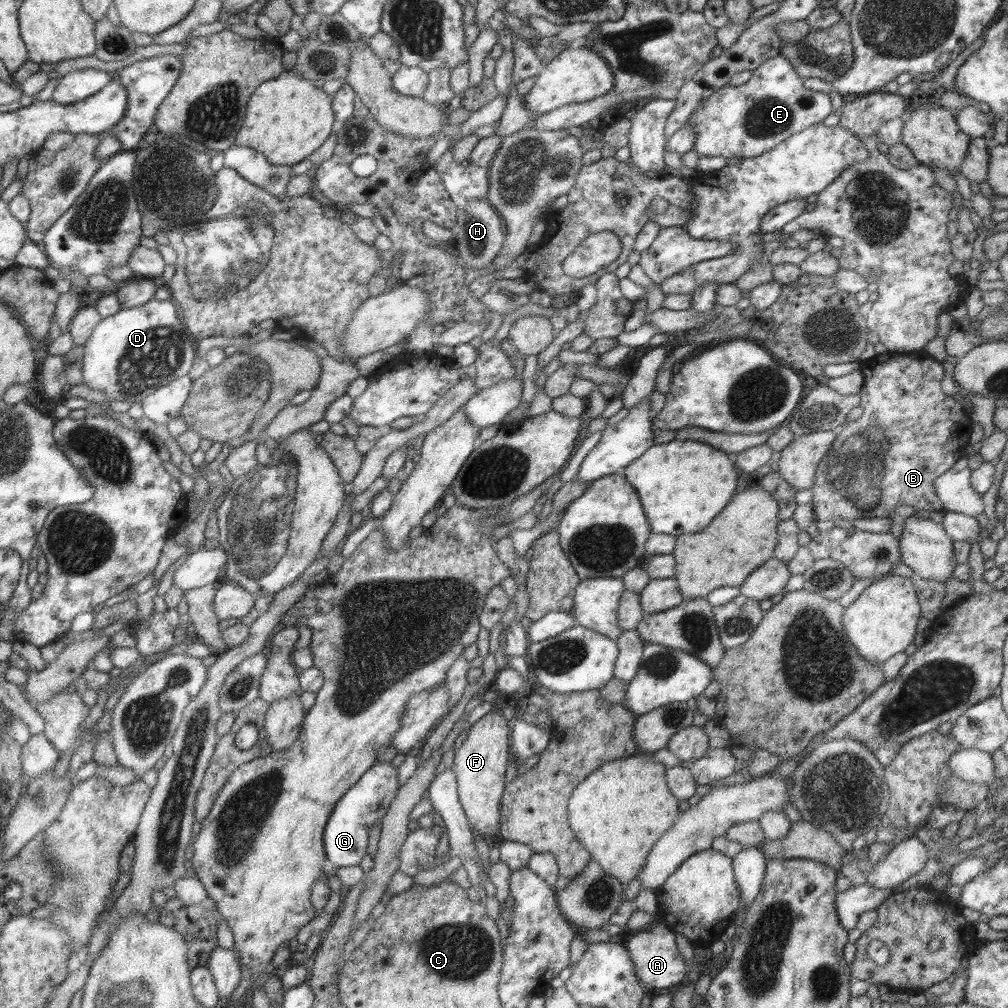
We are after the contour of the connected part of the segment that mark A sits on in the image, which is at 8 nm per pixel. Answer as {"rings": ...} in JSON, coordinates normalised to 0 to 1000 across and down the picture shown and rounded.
{"rings":[[[654,913],[650,920],[628,926],[622,933],[621,940],[628,962],[630,962],[635,977],[639,980],[664,980],[664,978],[670,978],[676,972],[682,971],[682,959],[678,954],[678,949],[672,943],[669,928],[661,917]]]}

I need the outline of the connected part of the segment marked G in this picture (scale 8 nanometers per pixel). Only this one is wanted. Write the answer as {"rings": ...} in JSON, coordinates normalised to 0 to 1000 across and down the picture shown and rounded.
{"rings":[[[370,757],[331,799],[319,831],[322,851],[331,860],[355,859],[358,851],[363,848],[366,819],[382,810],[395,784],[393,763],[388,757]]]}

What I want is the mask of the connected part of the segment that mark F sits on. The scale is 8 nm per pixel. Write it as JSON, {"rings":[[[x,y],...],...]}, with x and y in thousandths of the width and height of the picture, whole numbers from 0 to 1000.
{"rings":[[[498,698],[489,699],[482,709],[470,716],[455,743],[450,745],[450,753],[446,762],[451,767],[454,794],[467,817],[467,823],[476,828],[491,829],[495,816],[496,797],[501,784],[501,767],[505,754],[508,752],[506,741],[506,722],[501,711],[496,707]]]}

